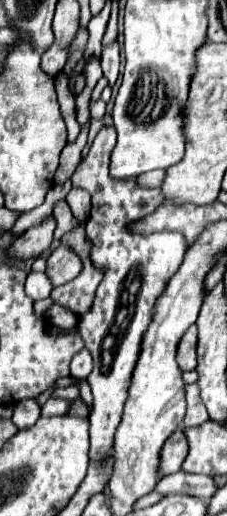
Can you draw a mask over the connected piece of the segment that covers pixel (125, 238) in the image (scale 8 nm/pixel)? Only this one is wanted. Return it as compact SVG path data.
M104 126L97 133L89 155L77 165L71 177L73 187L85 189L91 195L93 207L87 221L87 235L93 243L91 261L95 261L95 265L105 271L91 313L87 317L81 317L77 325L79 335L85 341L85 349L89 349L93 357L93 371L87 377L93 389L93 413L89 417L91 461L105 461L113 449L113 433L121 421L131 369L139 353L139 341L151 321L153 305L159 293L163 293L167 281L179 269L187 251L183 235L179 233L163 231L153 235L131 235L127 231L129 223L157 209L159 189L143 189L135 185L135 179L119 181L109 175L109 155L116 140L115 128Z

